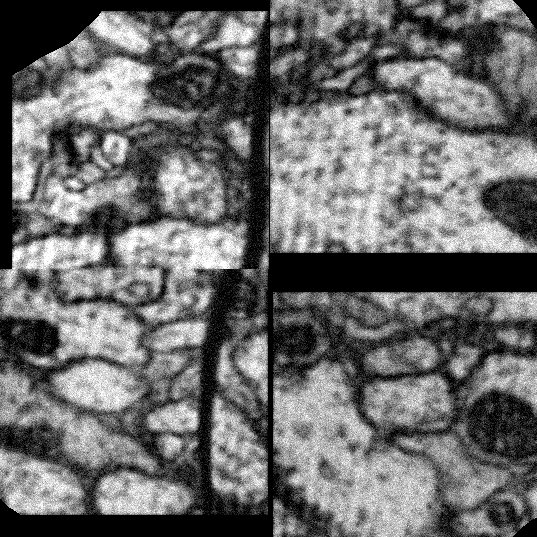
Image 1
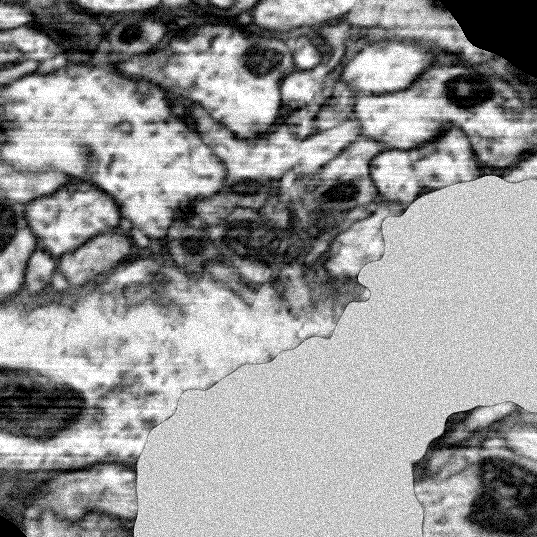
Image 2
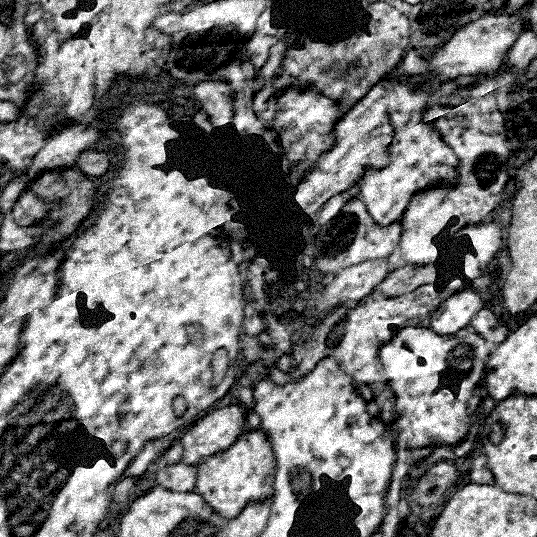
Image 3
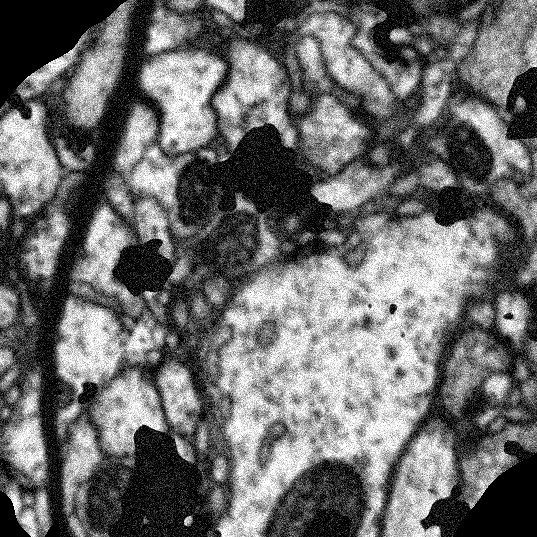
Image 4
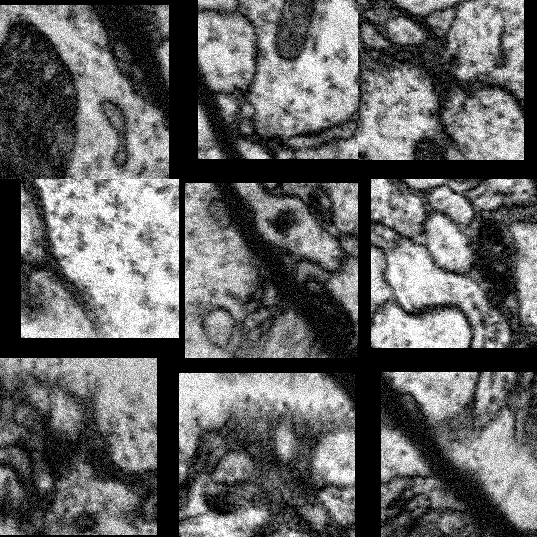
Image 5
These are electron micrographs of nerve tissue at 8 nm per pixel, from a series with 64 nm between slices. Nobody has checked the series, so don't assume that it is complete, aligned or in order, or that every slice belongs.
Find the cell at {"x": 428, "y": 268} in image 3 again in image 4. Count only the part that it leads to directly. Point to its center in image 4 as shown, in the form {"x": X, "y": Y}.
{"x": 113, "y": 183}

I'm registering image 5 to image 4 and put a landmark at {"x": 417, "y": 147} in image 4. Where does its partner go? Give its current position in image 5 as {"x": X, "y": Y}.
{"x": 271, "y": 462}

